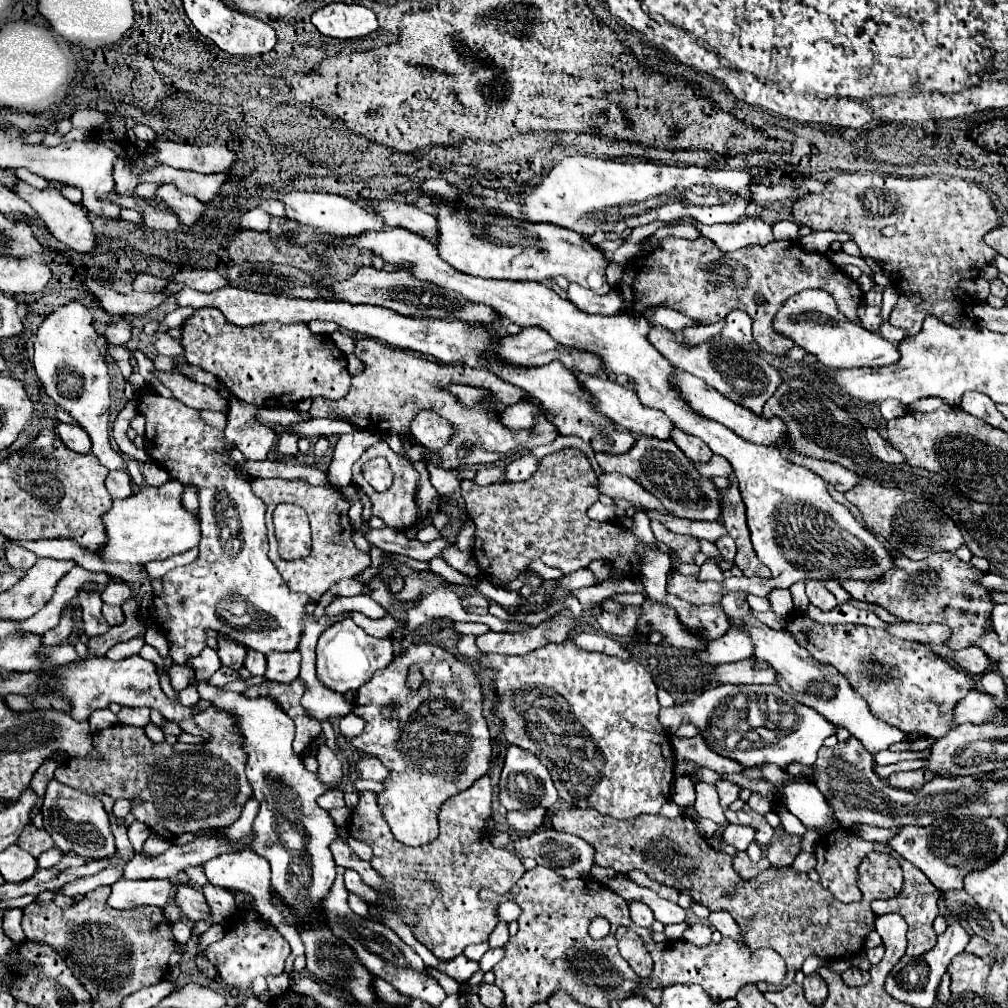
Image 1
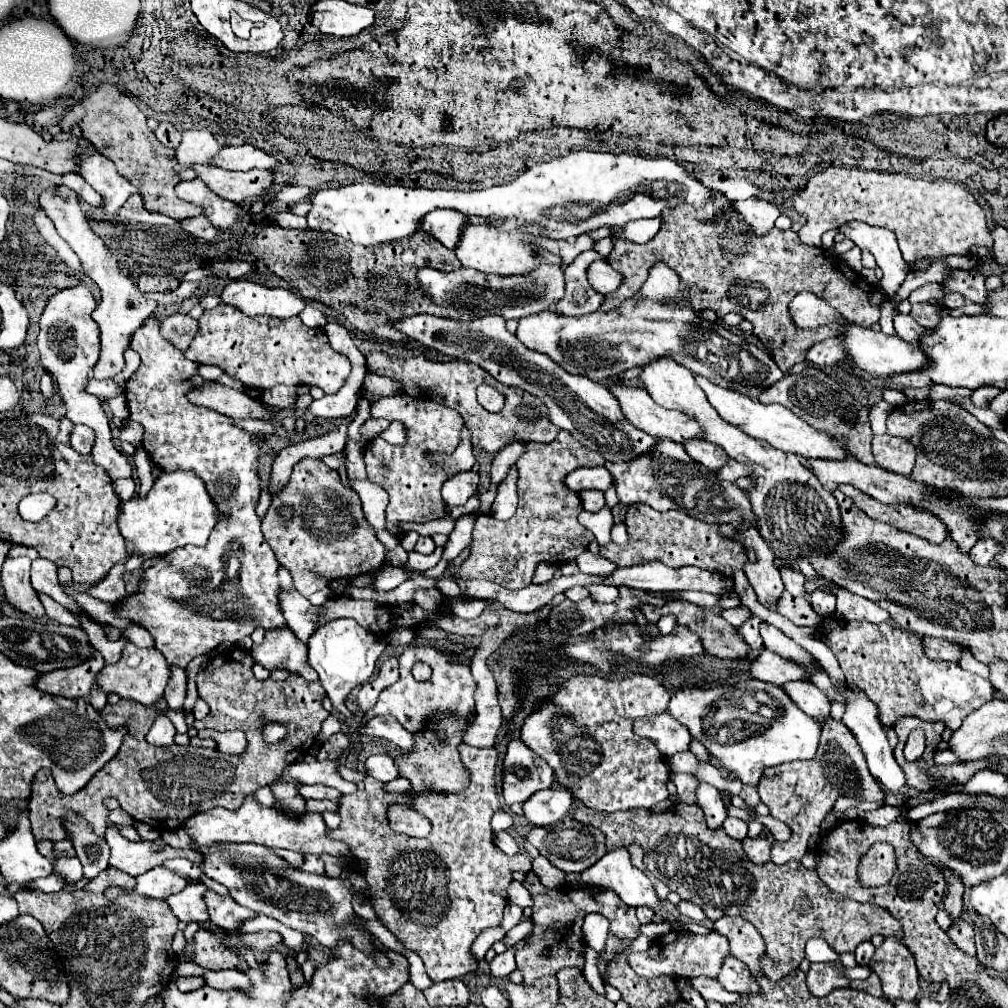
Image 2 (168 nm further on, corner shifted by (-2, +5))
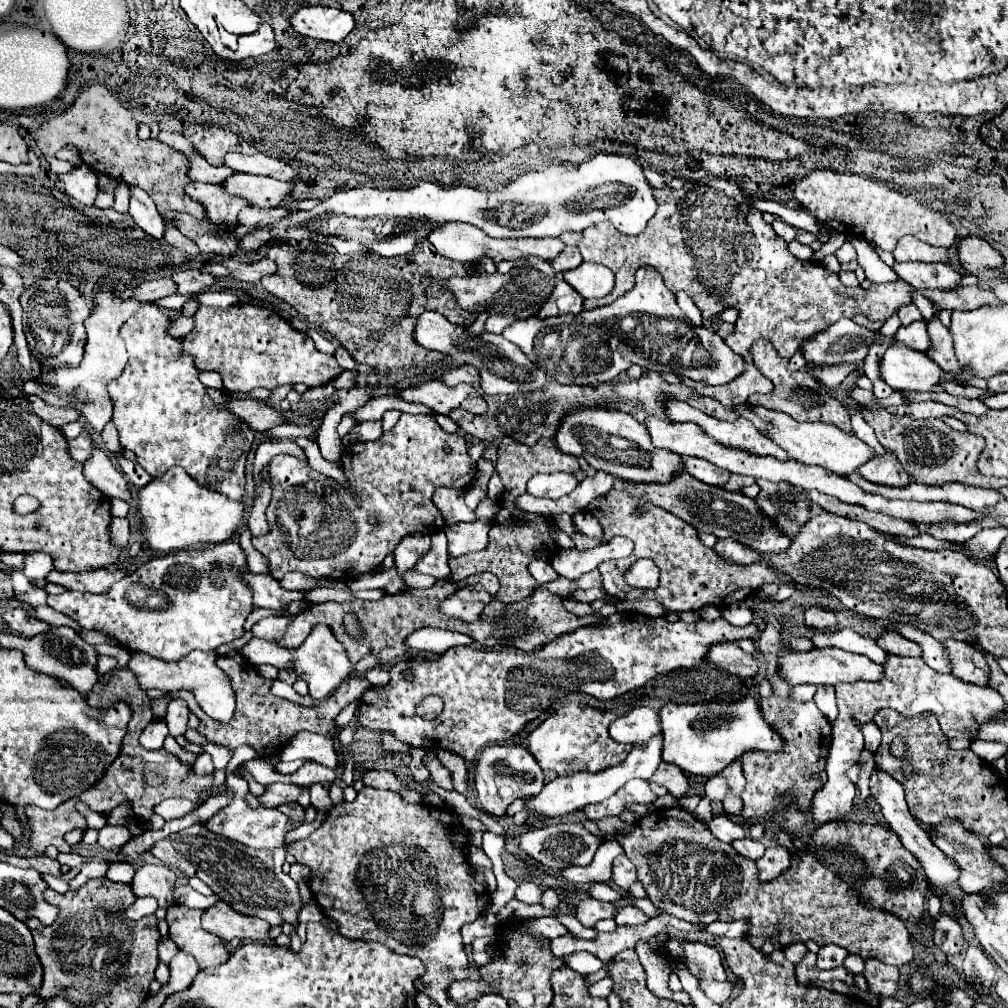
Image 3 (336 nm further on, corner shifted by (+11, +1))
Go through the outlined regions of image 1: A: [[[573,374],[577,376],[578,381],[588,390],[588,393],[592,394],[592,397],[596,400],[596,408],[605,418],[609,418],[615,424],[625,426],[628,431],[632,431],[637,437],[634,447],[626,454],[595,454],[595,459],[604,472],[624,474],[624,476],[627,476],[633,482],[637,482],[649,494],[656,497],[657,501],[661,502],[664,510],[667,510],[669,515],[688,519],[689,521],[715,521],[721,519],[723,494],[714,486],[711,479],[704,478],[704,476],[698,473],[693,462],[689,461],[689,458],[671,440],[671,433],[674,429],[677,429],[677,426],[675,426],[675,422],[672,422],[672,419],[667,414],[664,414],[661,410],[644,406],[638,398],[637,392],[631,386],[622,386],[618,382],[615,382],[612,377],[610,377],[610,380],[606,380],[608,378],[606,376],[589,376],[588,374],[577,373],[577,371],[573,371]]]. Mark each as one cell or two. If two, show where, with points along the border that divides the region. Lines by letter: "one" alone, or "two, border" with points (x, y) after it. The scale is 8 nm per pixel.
A: two, border (637, 437), (654, 437), (670, 439)

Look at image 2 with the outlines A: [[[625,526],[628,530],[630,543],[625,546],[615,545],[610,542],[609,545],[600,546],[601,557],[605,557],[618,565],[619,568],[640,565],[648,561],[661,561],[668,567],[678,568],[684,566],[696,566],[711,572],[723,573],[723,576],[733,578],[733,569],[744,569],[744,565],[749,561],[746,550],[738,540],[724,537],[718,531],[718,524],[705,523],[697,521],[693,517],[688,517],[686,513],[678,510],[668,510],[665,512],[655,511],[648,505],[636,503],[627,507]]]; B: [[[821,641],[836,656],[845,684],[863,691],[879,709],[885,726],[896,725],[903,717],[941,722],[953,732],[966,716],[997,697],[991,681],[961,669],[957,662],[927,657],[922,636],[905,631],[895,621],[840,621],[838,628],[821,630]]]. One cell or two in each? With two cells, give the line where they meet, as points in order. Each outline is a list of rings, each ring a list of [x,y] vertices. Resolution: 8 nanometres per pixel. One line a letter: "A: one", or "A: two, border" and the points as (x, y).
A: one
B: one

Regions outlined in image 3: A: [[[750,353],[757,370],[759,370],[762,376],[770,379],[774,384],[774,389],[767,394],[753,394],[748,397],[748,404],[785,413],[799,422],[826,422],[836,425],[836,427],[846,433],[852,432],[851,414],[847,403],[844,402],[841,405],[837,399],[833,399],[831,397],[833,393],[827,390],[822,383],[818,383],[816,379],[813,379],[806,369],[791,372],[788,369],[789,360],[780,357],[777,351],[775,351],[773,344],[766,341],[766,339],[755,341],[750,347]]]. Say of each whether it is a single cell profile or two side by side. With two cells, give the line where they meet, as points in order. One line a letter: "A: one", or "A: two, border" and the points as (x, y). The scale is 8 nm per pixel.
A: one

